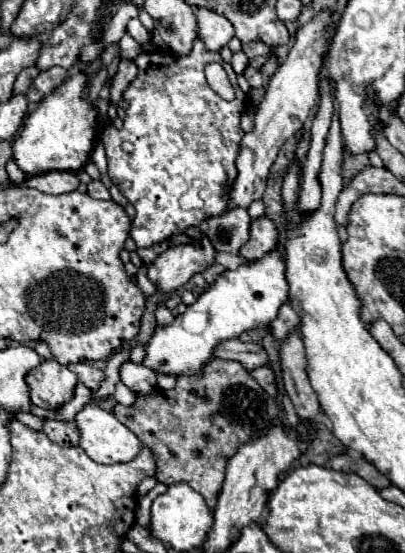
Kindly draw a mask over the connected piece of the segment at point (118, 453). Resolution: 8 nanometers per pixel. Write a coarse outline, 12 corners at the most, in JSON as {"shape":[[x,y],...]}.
{"shape":[[113,413],[75,415],[79,445],[97,463],[127,463],[145,445]]}

